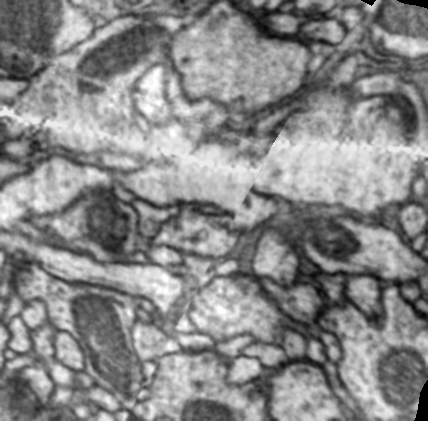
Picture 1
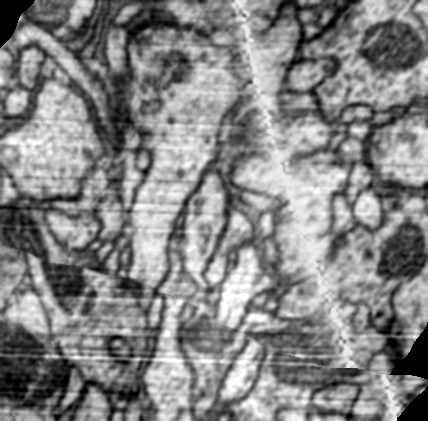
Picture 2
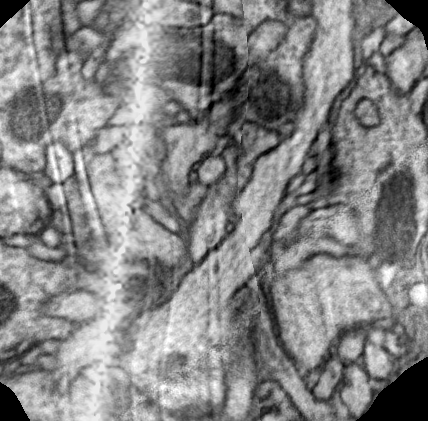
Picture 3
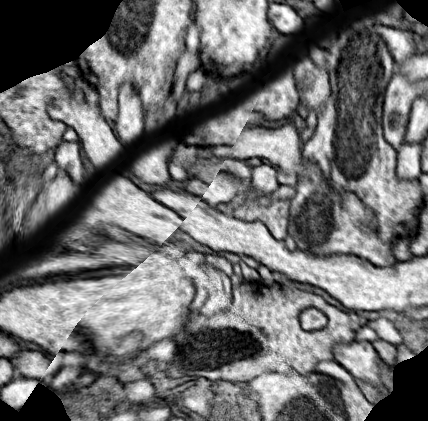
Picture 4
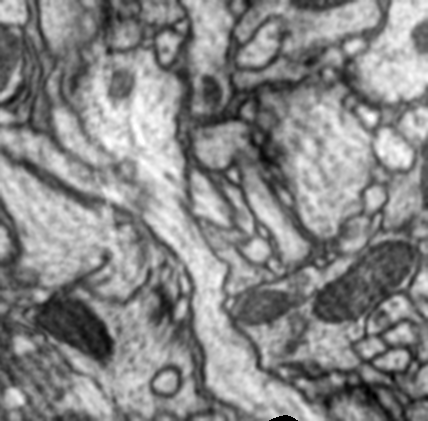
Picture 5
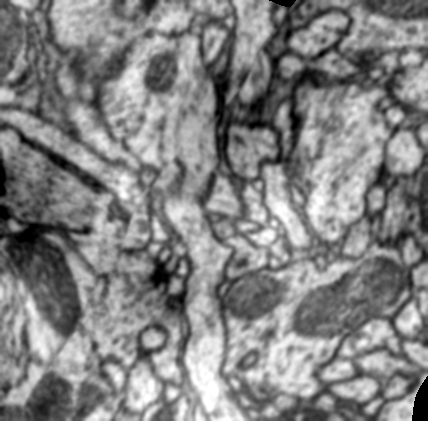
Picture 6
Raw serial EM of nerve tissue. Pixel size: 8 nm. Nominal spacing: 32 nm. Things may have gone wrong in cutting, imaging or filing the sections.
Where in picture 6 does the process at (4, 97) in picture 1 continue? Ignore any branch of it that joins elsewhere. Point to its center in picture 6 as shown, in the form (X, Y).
(117, 376)

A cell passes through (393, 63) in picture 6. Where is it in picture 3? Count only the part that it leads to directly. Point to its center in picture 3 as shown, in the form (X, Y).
(42, 251)

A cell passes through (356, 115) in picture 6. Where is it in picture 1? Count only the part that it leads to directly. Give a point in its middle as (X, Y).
(225, 306)

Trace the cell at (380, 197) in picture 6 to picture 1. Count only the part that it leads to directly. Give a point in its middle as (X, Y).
(195, 340)

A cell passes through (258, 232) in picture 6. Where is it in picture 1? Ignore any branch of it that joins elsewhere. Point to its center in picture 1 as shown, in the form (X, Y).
(161, 255)

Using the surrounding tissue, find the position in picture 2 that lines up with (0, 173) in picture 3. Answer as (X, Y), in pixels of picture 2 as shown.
(422, 180)

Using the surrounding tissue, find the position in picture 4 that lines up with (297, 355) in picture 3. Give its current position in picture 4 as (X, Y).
(3, 306)

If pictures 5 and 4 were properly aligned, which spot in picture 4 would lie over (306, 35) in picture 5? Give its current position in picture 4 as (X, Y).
(155, 65)

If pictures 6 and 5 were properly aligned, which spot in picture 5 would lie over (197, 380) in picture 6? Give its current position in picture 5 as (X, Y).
(231, 391)

